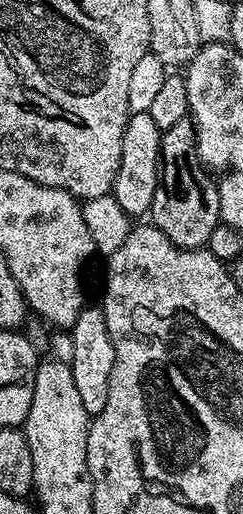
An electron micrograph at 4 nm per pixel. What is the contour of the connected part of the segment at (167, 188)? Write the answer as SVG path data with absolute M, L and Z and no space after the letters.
M188 120L170 126L167 139L162 144L162 171L156 186L151 223L156 225L174 246L179 248L202 248L207 245L210 234L222 223L220 218L220 196L216 192L216 181L190 154L196 147L196 130Z

